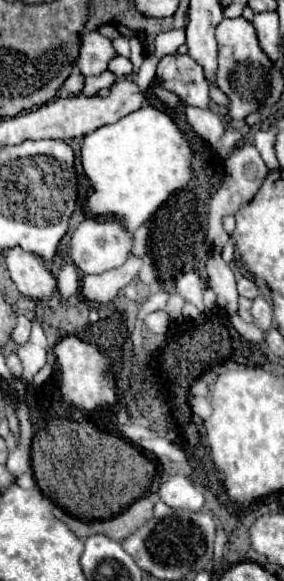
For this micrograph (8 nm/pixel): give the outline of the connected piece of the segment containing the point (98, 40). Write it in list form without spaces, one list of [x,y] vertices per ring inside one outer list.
[[[83,31],[79,35],[77,67],[83,75],[99,75],[107,69],[107,63],[117,55],[111,41],[99,31]]]

